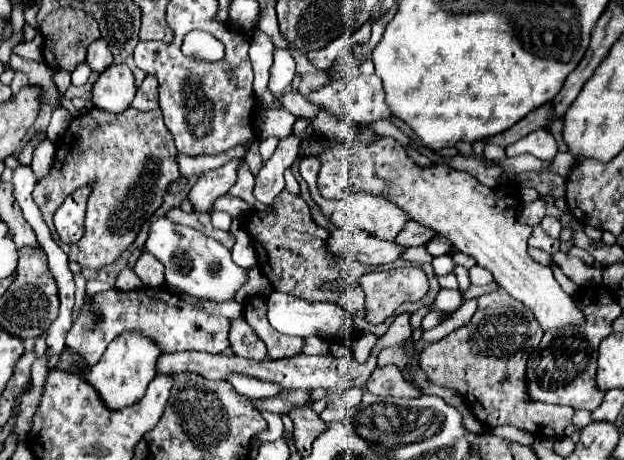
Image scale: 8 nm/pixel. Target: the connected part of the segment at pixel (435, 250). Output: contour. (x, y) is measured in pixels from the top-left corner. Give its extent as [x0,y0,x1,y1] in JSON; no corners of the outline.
[427,235,453,257]

